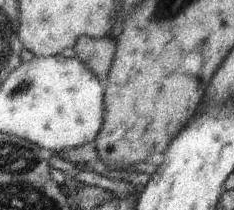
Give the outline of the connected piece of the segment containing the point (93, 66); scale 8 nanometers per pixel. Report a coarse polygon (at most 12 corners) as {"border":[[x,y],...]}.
{"border":[[81,36],[73,49],[105,83],[115,39]]}

